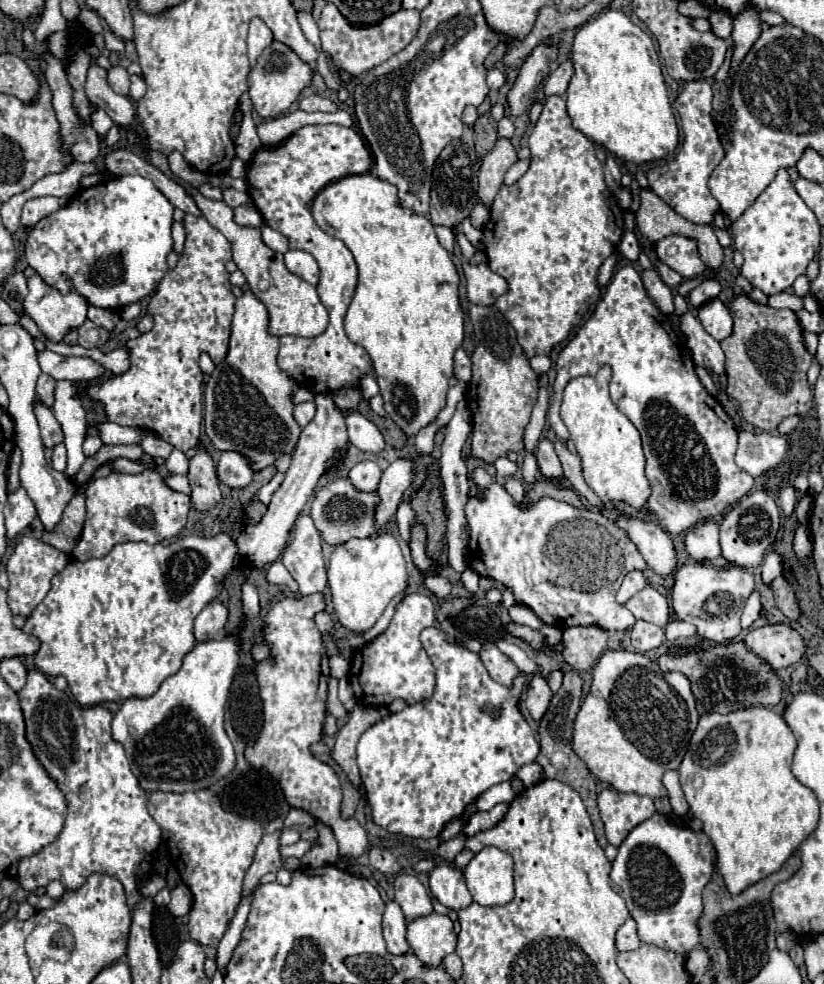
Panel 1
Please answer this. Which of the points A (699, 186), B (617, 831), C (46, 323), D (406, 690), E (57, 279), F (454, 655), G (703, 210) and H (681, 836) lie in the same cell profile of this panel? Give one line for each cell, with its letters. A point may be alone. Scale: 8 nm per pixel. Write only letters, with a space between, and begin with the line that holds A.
A G
B
C
D
E
F
H

